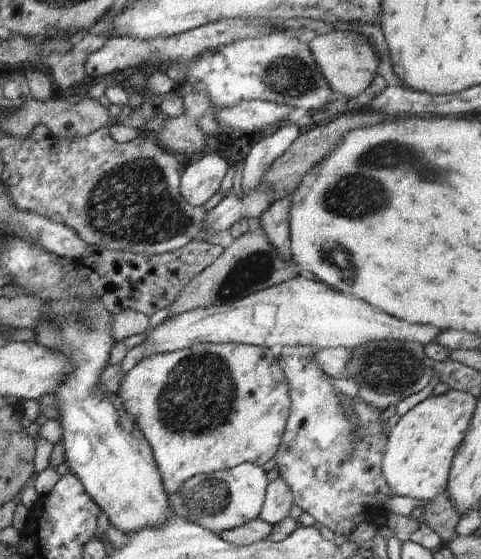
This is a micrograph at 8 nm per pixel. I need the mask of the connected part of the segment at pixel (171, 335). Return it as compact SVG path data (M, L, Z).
M297 276L284 283L243 296L230 305L209 305L172 317L149 327L143 340L145 357L191 348L201 343L243 343L271 349L274 344L289 347L360 347L368 342L399 341L426 345L438 334L437 328L407 324L392 317L375 305L353 295L332 289L314 279Z

